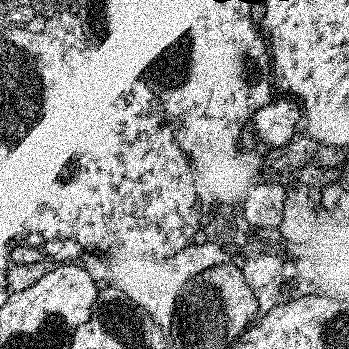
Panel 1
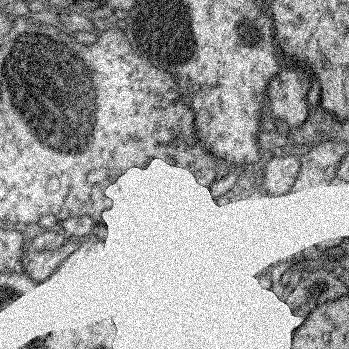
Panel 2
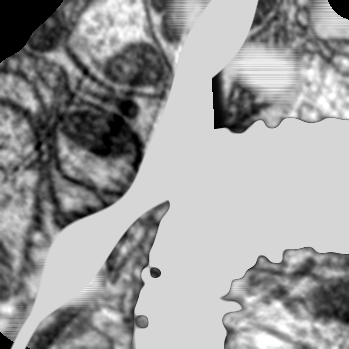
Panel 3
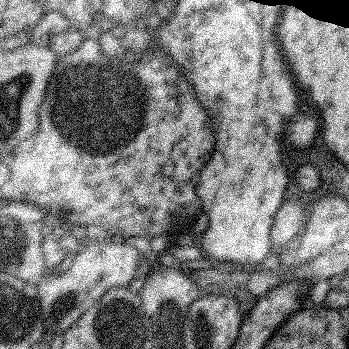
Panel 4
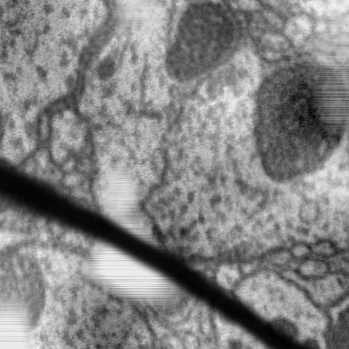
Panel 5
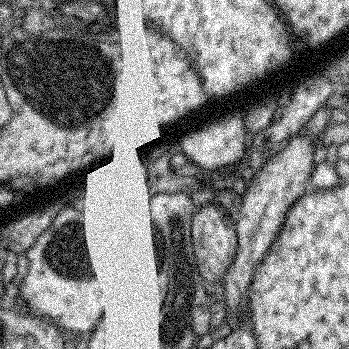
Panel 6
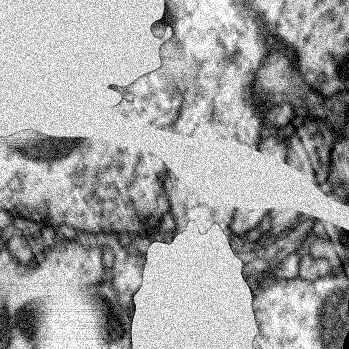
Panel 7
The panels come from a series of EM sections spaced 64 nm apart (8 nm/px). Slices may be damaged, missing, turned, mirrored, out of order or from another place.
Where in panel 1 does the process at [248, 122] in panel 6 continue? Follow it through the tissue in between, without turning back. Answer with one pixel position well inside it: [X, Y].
[262, 210]

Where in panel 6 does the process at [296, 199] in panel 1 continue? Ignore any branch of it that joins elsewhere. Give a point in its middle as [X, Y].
[312, 92]

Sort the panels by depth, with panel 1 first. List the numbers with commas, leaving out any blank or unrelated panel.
1, 2, 5, 3, 7, 4, 6

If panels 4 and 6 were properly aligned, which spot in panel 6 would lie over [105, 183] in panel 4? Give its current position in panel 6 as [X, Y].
[78, 158]

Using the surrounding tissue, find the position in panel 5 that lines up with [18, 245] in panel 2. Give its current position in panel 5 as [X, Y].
[346, 266]

